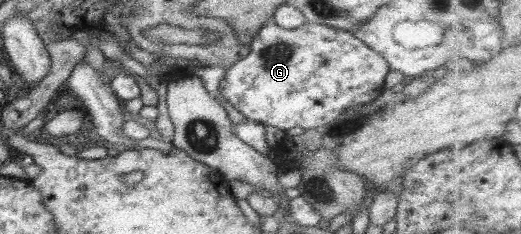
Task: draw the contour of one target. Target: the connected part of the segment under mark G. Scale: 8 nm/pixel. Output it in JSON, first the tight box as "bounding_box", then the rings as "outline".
{"bounding_box":[218,21,389,132],"outline":[[[305,21],[296,29],[282,29],[274,23],[262,25],[250,39],[248,55],[226,68],[218,90],[236,117],[272,125],[283,132],[292,127],[311,130],[325,126],[354,105],[372,102],[384,90],[389,67],[386,60],[366,47],[349,31]]]}

